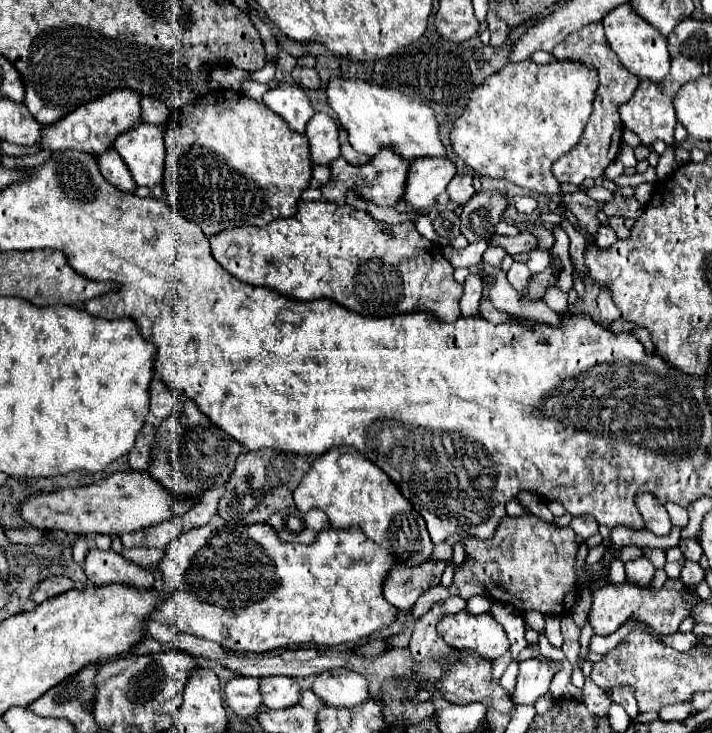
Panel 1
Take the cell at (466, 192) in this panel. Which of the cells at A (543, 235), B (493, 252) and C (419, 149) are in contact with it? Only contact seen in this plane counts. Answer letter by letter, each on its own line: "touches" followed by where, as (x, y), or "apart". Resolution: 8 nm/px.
A: apart
B: apart
C: apart

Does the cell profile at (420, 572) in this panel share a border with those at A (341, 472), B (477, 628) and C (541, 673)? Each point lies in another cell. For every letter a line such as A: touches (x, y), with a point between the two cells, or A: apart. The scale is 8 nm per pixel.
A: touches (413, 566)
B: apart
C: apart

